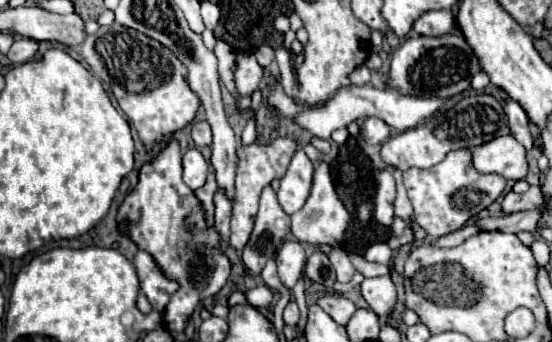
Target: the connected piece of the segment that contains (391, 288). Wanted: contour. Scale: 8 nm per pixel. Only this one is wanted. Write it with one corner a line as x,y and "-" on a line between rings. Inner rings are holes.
380,276
380,278
364,278
360,284
360,292
368,304
368,308
380,318
390,320
394,308
396,308
396,286
392,282
392,276

